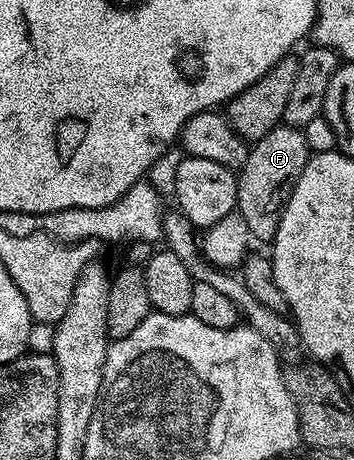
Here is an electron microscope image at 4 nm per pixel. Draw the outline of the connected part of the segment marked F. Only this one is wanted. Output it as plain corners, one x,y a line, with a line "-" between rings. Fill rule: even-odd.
279,125
264,133
264,137
253,140
244,165
237,172
238,205
236,211
247,222
246,231
254,239
269,244
276,237
276,229
280,225
280,217
288,205
288,197
292,197
292,189
296,189
296,181
300,181
300,173
304,173
304,165
311,157
310,146
301,129

